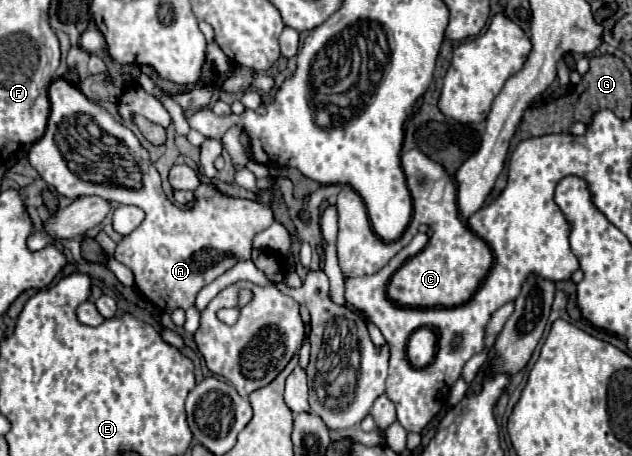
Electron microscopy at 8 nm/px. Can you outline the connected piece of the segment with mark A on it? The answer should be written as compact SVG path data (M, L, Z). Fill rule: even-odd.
M59 78L49 88L51 114L47 122L47 130L39 142L33 144L29 152L31 166L39 172L39 176L47 182L47 186L55 188L59 194L67 198L79 196L99 196L113 204L135 204L145 212L145 220L137 228L135 234L125 236L115 250L115 260L129 266L135 274L137 290L159 310L171 314L175 308L189 308L195 304L195 296L223 272L233 268L241 260L251 258L251 240L257 232L265 230L273 224L273 212L269 206L255 200L241 200L231 196L221 196L213 186L201 184L195 190L195 202L191 208L173 206L159 180L159 172L149 160L149 152L139 144L137 136L117 122L101 104L91 102L79 88L71 86L67 80Z

